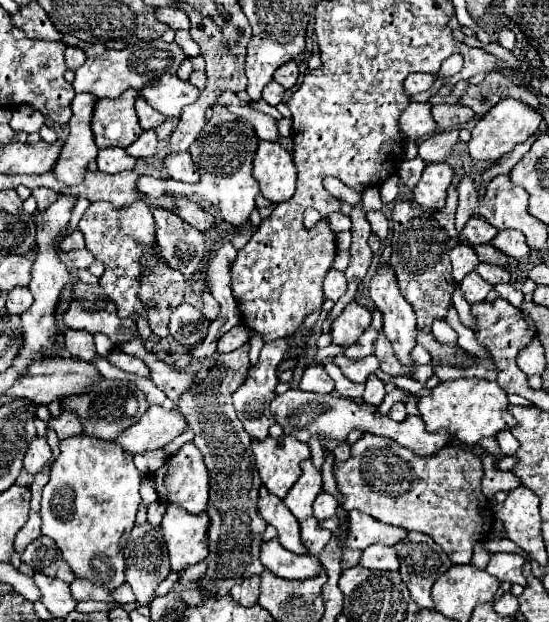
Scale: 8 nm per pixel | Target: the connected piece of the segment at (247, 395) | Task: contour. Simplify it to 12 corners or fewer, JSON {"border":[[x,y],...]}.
{"border":[[293,335],[265,343],[233,393],[245,431],[265,439],[275,423],[277,365]]}

